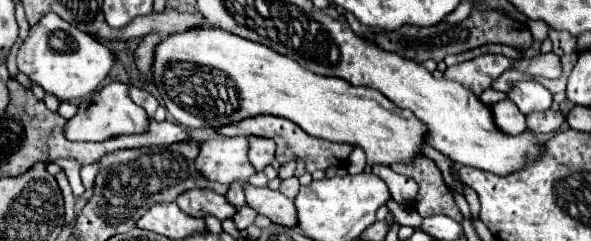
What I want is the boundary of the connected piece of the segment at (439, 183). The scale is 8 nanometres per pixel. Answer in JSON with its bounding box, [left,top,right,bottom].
[391,155,461,221]

